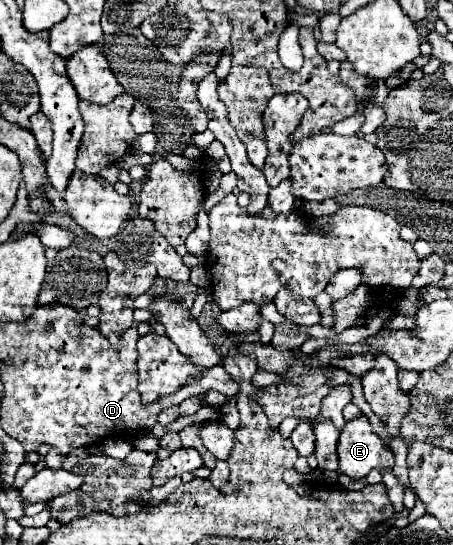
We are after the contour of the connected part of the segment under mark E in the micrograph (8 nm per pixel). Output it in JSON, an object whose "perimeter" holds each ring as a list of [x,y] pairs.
{"perimeter":[[[359,416],[343,426],[337,444],[337,454],[337,474],[345,474],[355,480],[365,478],[373,468],[391,470],[395,462],[389,444],[385,444],[373,432],[367,416]]]}

